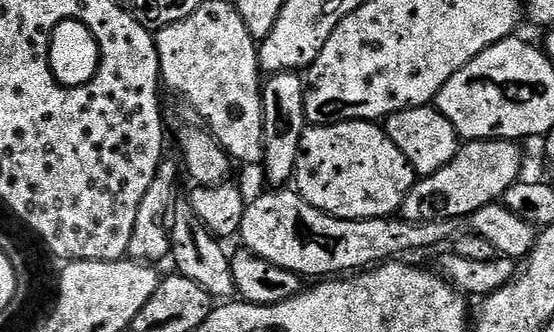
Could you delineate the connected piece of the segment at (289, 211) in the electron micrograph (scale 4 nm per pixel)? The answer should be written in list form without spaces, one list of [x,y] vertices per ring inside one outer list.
[[[276,187],[272,193],[264,193],[247,202],[242,215],[242,227],[238,234],[247,252],[253,253],[255,257],[261,257],[269,261],[274,267],[282,267],[291,273],[297,273],[301,279],[316,277],[315,279],[332,279],[337,275],[348,275],[351,269],[364,271],[369,267],[375,267],[381,263],[392,263],[403,253],[412,253],[415,249],[428,249],[439,241],[455,238],[461,232],[459,220],[455,221],[431,221],[430,223],[410,223],[403,219],[389,219],[387,217],[375,217],[374,219],[358,219],[347,221],[331,217],[328,213],[318,211],[318,207],[310,207],[306,199],[288,187]]]

